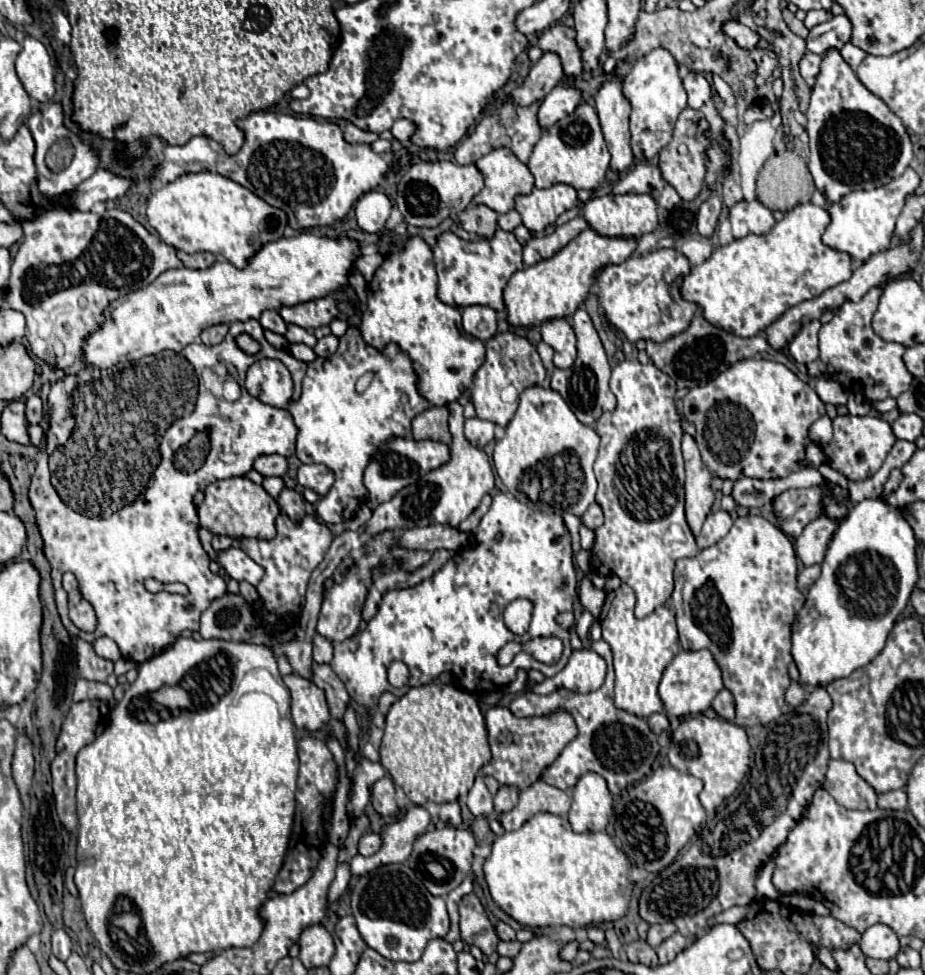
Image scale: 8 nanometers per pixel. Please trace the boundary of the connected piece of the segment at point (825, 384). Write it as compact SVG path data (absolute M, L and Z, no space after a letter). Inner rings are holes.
M829 377L817 379L815 391L823 403L831 403L831 405L845 405L847 403L847 391Z

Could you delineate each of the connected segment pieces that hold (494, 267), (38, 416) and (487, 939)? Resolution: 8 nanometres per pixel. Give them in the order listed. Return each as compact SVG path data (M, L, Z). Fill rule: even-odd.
M497 229L495 235L489 239L477 241L463 241L455 233L445 231L437 237L437 243L433 245L433 259L439 277L437 297L441 303L453 307L487 305L493 307L495 311L505 311L503 291L507 287L507 281L515 271L523 269L521 245L513 233L507 233L503 229ZM453 261L461 261L463 267L455 269Z
M29 395L27 399L27 423L41 423L43 421L43 401L39 395Z
M473 893L459 901L459 927L463 943L479 947L485 955L491 955L497 949L499 937L489 923L481 901Z

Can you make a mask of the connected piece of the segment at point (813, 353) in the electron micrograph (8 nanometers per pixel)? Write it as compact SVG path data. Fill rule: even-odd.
M809 321L789 343L789 351L797 363L811 363L819 357L817 333L821 329L819 321Z

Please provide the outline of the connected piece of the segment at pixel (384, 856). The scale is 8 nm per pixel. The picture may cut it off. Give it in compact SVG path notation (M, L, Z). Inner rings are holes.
M411 805L407 807L405 813L401 813L401 819L389 821L381 831L381 849L369 857L357 854L349 862L352 875L362 876L370 873L387 863L405 863L411 857L413 843L417 841L419 835L425 833L425 829L431 823L431 815L425 807L421 805ZM367 865L367 867L361 867Z

